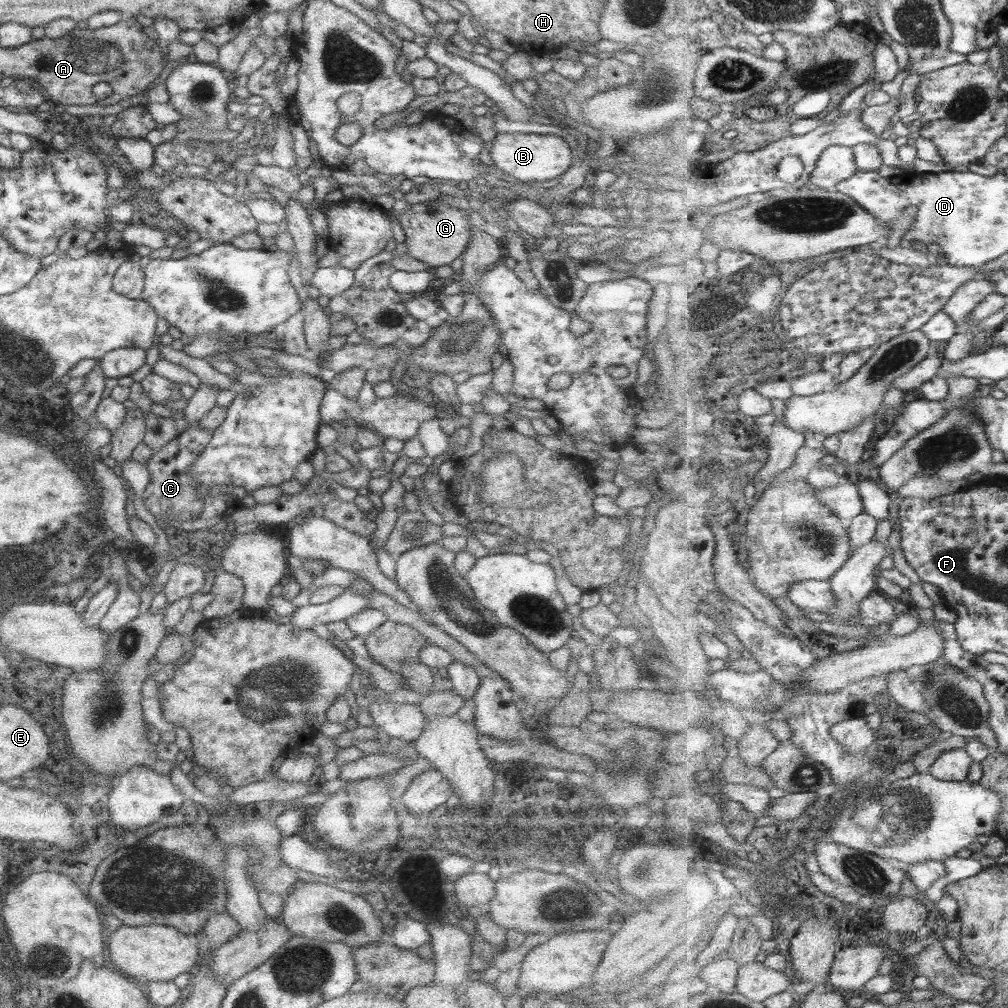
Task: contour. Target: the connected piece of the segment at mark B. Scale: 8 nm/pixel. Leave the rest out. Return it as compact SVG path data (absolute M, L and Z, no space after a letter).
M496 133L488 144L490 162L505 178L519 184L541 183L560 177L573 161L569 146L561 137L551 134Z

